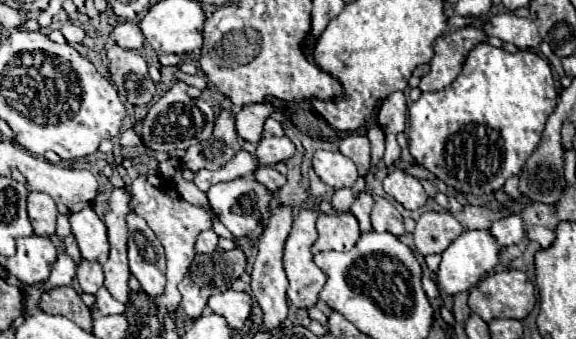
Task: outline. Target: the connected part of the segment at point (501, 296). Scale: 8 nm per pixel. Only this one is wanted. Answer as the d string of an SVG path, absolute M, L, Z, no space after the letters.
M502 271L502 273L494 273L484 277L476 287L470 289L470 297L468 297L468 305L472 309L472 313L476 313L480 319L484 319L486 323L506 317L506 319L524 319L536 305L536 297L534 297L534 285L528 281L528 277L522 271Z

